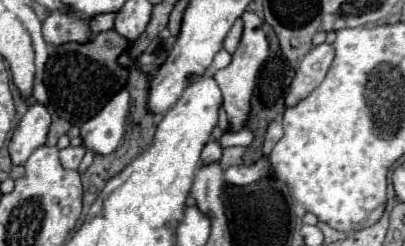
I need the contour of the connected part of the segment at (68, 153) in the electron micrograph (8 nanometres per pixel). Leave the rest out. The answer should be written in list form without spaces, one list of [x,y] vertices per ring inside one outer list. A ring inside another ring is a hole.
[[[68,146],[68,148],[60,150],[60,162],[62,162],[62,166],[64,168],[70,168],[70,170],[76,170],[80,166],[82,158],[84,158],[84,152],[86,150],[82,146],[78,146],[78,148]]]

